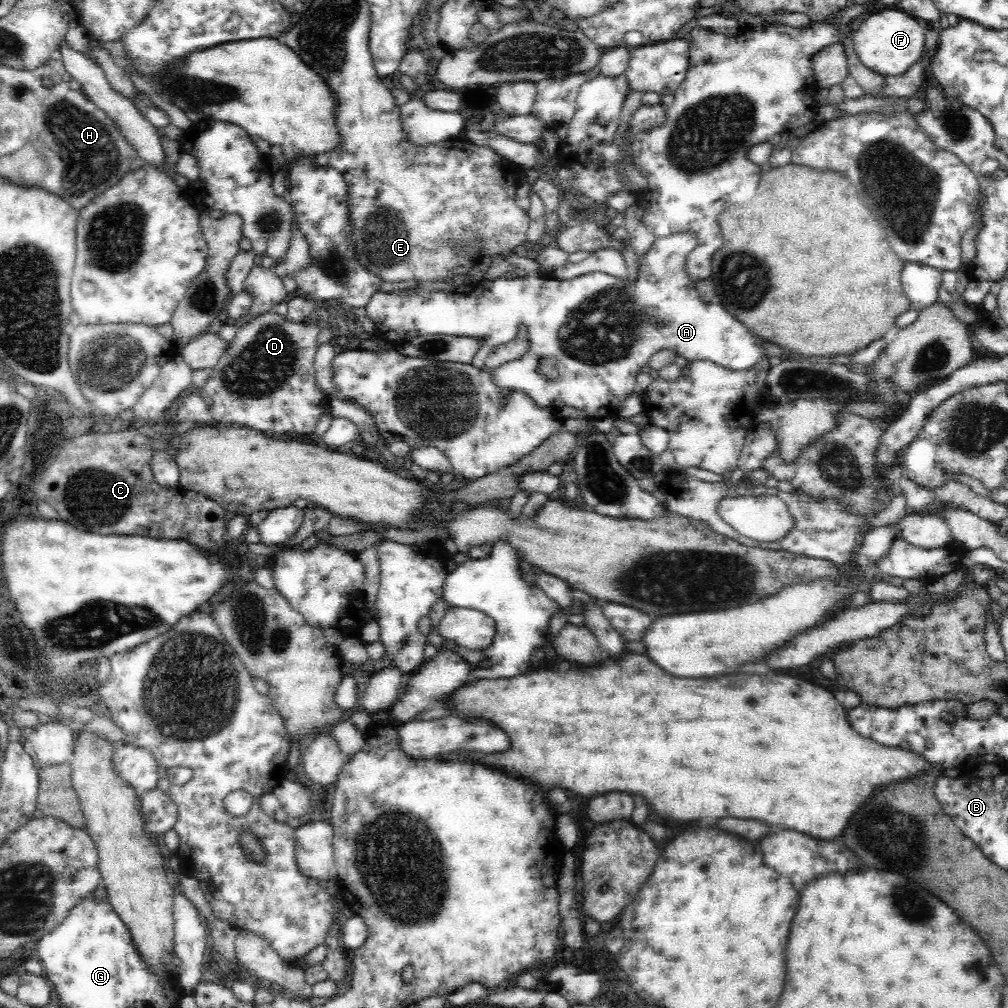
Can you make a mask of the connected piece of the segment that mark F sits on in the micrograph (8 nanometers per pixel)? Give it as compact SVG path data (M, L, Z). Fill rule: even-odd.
M893 7L879 8L866 20L861 19L850 38L862 64L886 78L904 74L916 60L920 60L926 33L926 28L922 28L914 17Z

